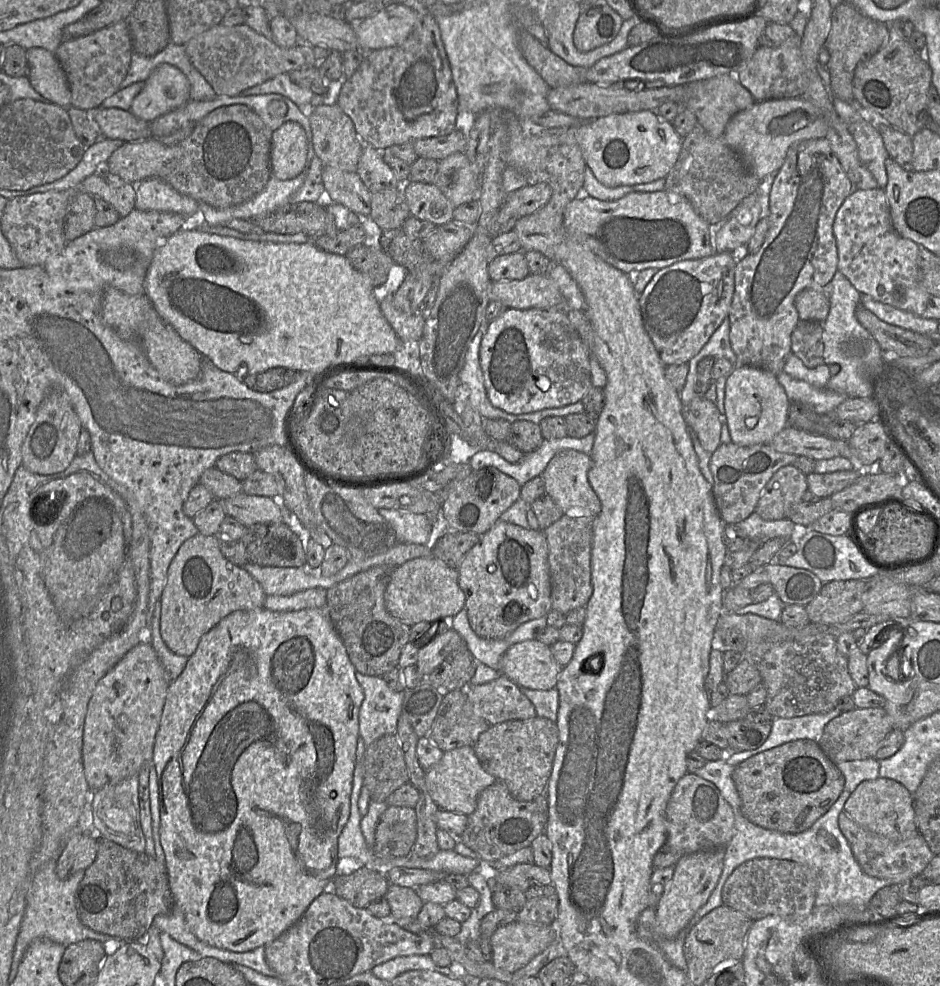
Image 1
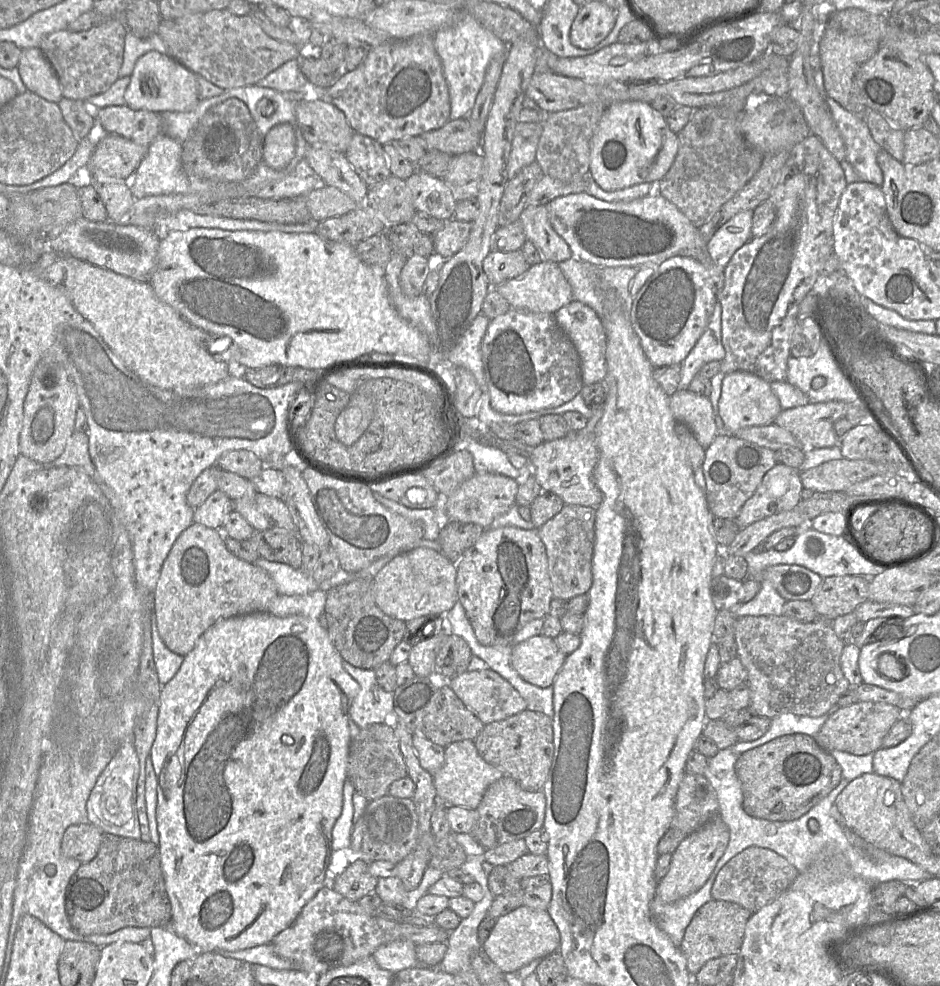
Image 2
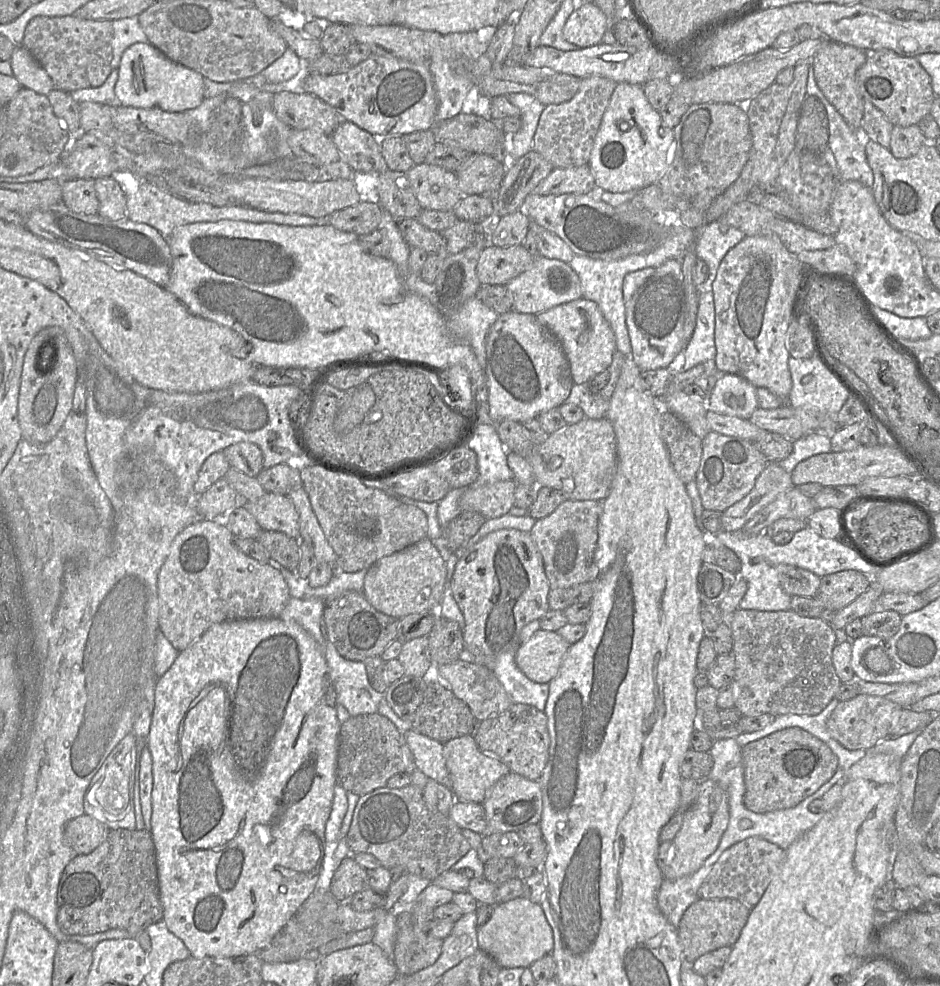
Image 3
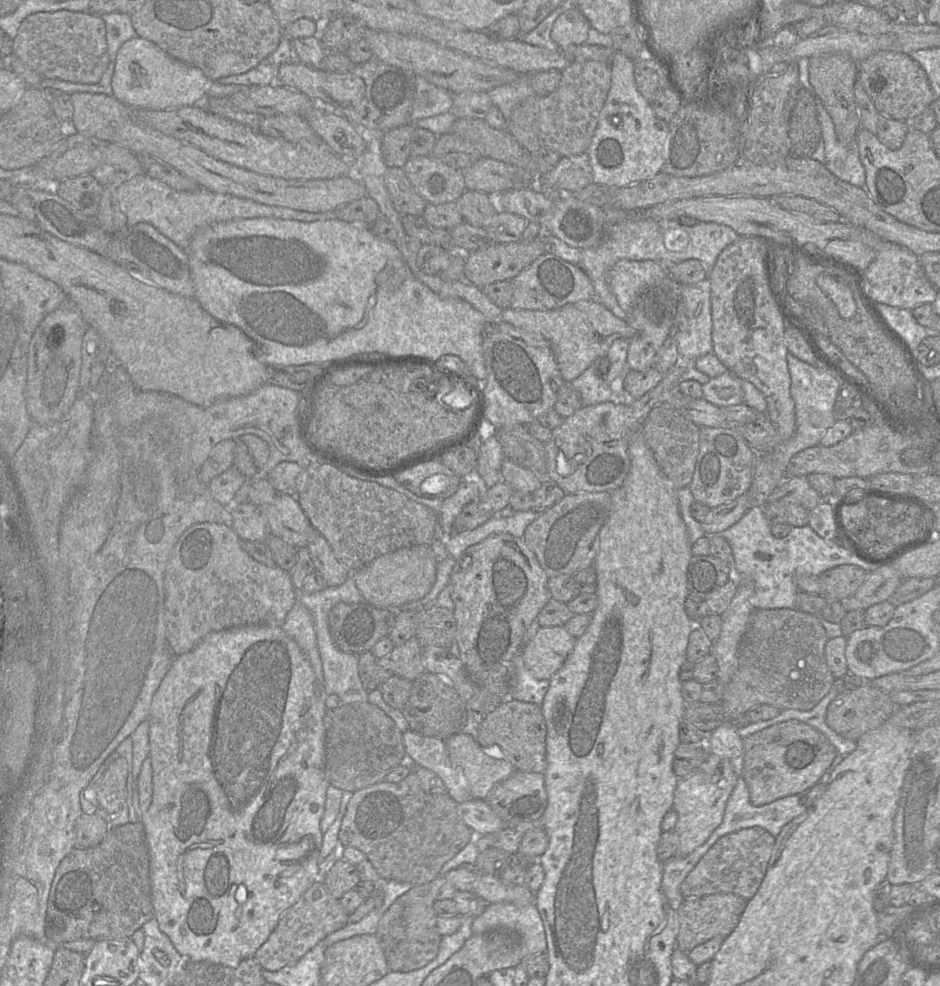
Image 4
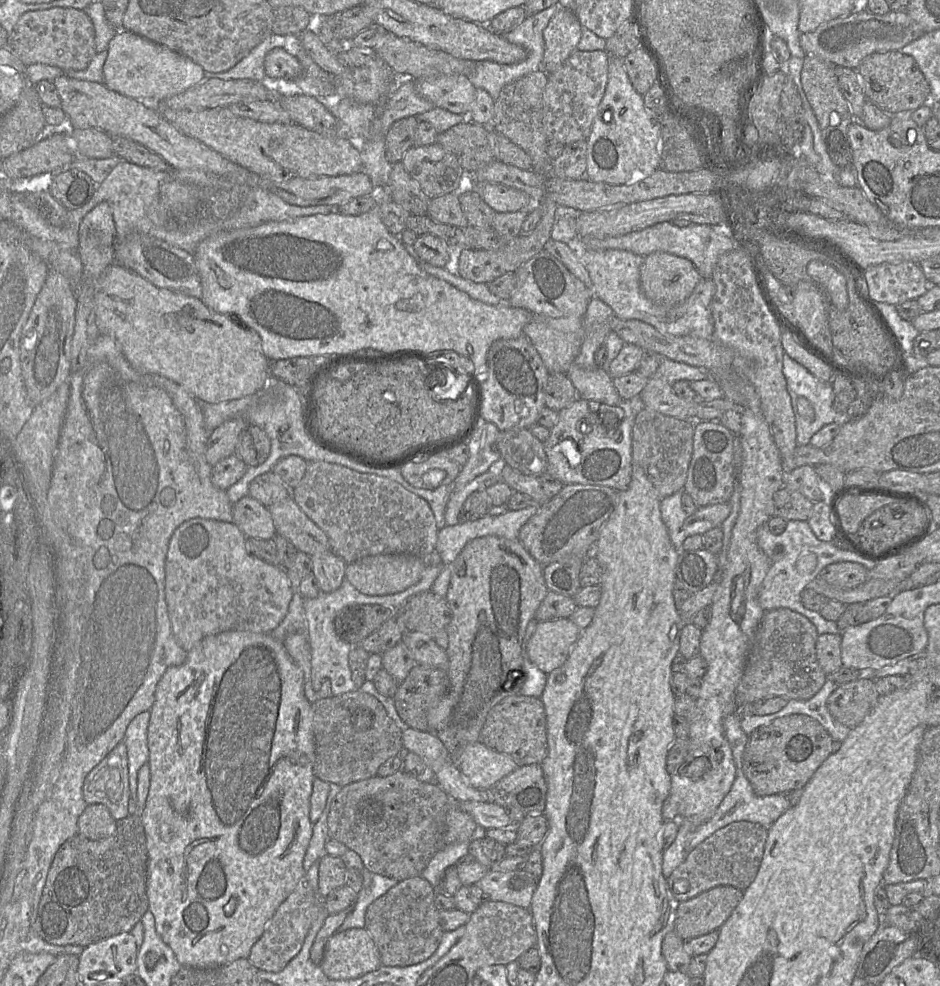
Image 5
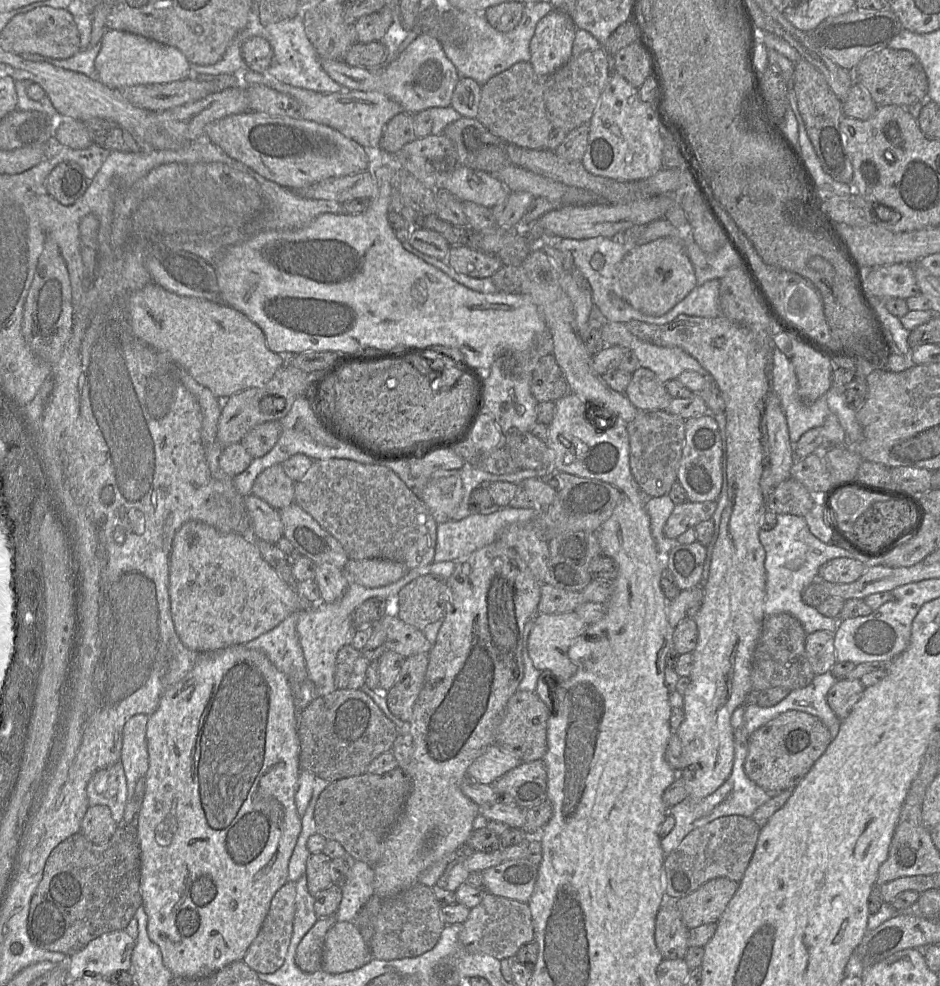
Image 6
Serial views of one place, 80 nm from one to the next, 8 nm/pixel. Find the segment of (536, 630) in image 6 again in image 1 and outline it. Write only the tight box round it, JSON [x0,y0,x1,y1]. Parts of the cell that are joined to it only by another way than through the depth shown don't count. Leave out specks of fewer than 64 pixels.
[500,639,562,690]

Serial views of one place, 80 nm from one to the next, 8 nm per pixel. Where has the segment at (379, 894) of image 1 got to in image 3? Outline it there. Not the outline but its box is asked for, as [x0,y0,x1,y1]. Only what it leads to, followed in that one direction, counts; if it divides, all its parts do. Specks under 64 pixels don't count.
[330,857,369,902]

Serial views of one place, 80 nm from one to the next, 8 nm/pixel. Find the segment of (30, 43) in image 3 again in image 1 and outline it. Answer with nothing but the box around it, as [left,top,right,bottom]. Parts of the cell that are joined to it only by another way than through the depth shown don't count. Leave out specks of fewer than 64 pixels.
[55,20,133,113]

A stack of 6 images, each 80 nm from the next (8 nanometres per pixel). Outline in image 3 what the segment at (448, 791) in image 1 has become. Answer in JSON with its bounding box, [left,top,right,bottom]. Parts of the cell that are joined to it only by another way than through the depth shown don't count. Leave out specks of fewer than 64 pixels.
[444,734,510,803]

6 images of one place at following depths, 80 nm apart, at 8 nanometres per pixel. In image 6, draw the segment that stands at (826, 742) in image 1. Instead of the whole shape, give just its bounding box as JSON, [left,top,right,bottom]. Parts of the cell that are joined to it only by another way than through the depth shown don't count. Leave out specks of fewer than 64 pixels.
[827,679,865,720]

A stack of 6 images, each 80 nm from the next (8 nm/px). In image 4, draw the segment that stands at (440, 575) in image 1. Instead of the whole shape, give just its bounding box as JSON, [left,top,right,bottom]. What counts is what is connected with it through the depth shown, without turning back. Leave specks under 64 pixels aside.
[351,545,437,611]

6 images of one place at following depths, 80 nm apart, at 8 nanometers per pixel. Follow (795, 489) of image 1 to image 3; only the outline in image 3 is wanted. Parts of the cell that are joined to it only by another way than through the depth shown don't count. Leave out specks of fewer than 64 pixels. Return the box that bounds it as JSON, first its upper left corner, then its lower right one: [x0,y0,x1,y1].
[721,463,792,531]

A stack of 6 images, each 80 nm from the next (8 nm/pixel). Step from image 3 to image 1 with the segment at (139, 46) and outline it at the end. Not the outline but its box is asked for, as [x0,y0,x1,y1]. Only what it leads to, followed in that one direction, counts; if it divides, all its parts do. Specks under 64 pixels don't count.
[130,63,190,123]

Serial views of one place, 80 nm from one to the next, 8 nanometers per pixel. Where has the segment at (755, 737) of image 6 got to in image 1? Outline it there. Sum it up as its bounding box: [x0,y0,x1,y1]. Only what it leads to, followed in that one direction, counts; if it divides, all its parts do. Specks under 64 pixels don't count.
[732,739,843,833]

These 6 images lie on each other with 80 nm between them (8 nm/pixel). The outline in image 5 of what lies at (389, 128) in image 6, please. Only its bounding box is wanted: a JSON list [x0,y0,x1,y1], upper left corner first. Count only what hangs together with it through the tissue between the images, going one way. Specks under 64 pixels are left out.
[384,116,417,164]

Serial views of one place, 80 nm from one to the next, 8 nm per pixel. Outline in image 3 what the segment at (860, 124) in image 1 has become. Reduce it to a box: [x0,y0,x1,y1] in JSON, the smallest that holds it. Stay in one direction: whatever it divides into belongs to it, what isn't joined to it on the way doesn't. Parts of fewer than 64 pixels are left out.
[806,66,874,188]

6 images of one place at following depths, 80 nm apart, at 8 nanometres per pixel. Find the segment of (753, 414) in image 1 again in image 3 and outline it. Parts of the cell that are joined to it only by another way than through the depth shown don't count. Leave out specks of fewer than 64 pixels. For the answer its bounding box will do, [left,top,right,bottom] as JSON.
[704,373,759,420]

